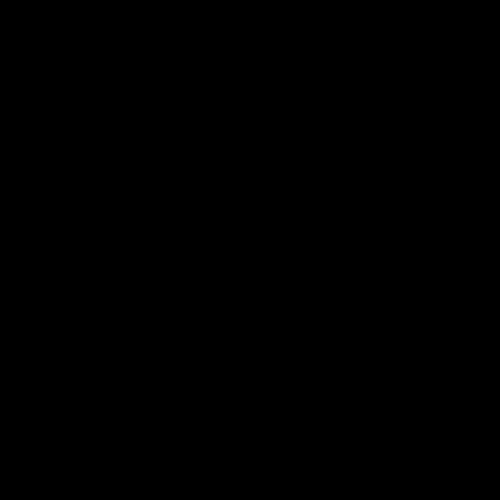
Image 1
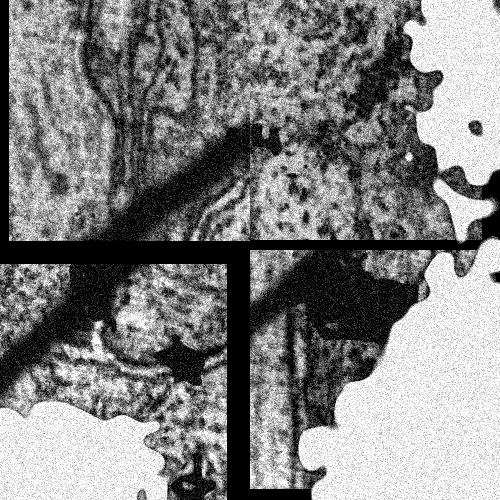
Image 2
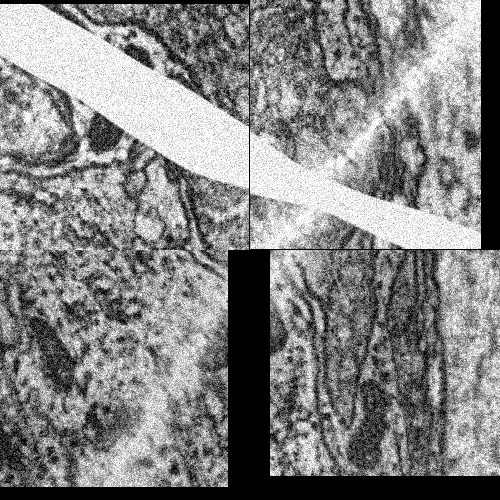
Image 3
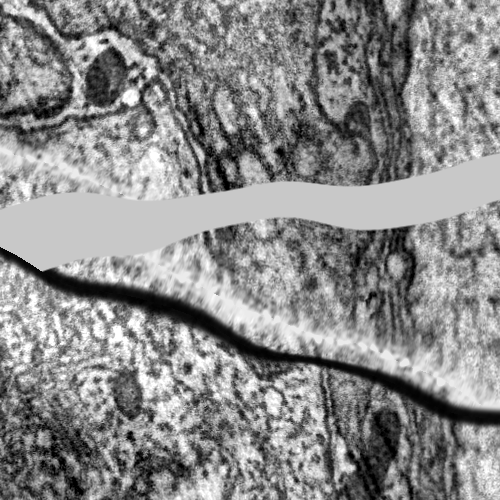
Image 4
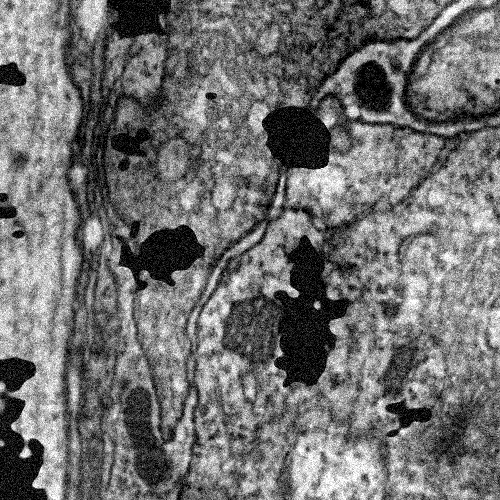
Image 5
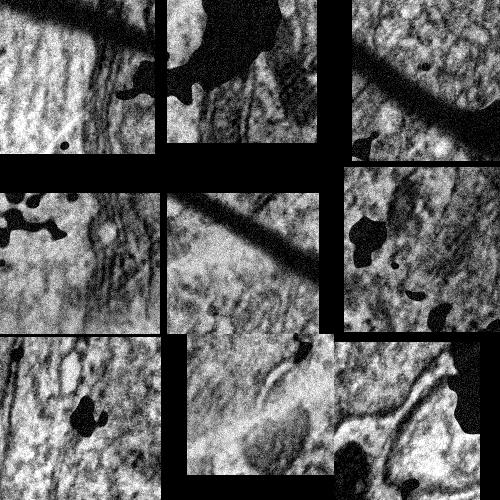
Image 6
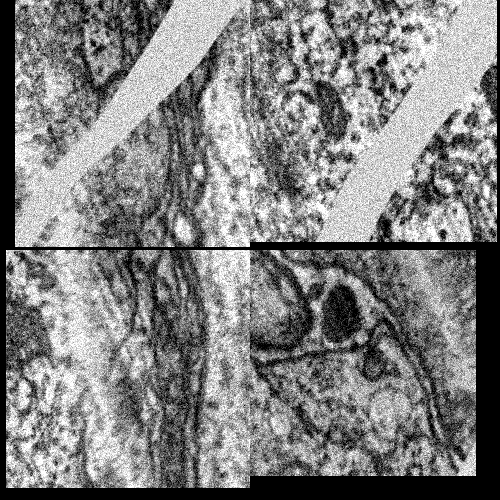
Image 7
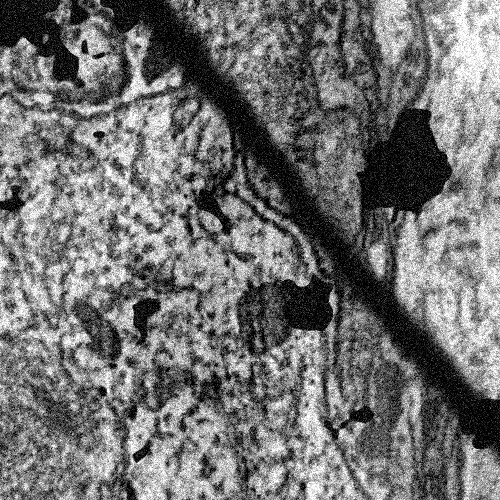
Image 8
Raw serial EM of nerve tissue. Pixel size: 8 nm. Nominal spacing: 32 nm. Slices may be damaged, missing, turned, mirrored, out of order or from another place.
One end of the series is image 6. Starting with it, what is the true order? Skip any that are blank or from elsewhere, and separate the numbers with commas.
6, 4, 7, 5, 2, 3, 8

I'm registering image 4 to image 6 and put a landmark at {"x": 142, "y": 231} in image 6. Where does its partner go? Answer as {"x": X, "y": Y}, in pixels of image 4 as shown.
{"x": 361, "y": 263}

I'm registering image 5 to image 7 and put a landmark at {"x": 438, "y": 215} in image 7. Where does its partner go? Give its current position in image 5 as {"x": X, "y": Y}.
{"x": 325, "y": 453}

